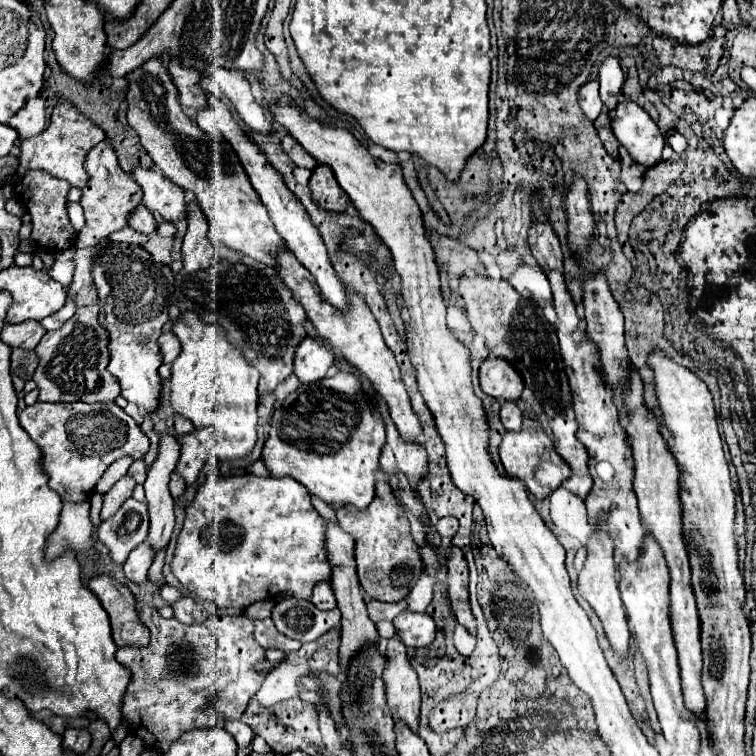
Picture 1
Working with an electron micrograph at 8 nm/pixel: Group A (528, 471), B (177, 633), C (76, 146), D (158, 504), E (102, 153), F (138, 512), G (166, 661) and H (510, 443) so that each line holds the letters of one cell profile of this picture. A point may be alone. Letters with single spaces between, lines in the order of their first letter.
A H
B G
C
D
E
F

